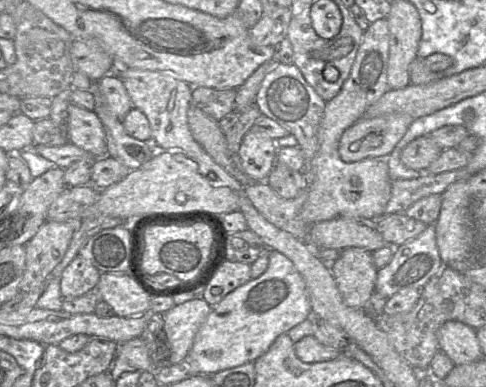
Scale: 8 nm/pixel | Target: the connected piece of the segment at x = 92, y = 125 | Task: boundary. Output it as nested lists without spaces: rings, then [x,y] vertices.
[[[74,103],[68,107],[68,140],[89,152],[94,158],[107,155],[103,124],[94,111]]]

